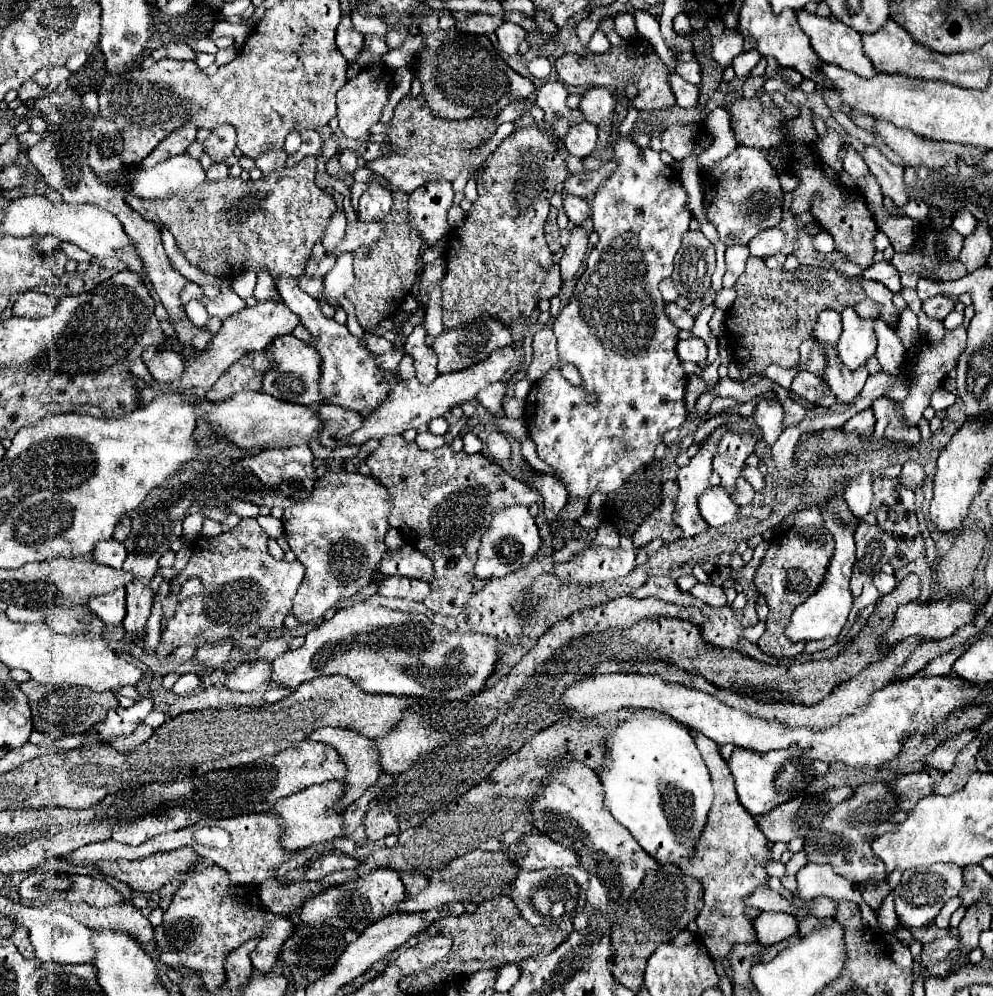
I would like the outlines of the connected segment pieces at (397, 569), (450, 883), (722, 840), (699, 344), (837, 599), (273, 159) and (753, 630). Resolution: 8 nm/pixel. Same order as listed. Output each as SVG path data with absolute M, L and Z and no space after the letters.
M403 545L399 549L387 549L377 571L383 575L401 575L401 577L415 577L421 581L429 581L433 577L431 559L419 553L411 545Z
M475 849L475 851L469 851L469 853L453 859L443 869L435 871L429 877L429 885L423 891L419 891L415 895L405 893L403 901L397 905L397 911L399 913L419 913L419 911L429 911L433 907L441 907L441 905L451 903L451 901L481 903L481 901L487 901L491 897L505 895L515 873L517 873L517 869L515 869L515 865L511 865L507 861L505 853L501 853L501 851L487 853L487 851Z
M695 733L693 739L711 773L715 801L709 811L707 825L703 827L703 833L695 845L695 855L689 857L689 861L683 865L683 873L697 877L705 887L705 905L695 919L699 925L697 937L707 947L711 957L723 961L731 977L731 969L727 961L727 953L731 945L755 941L753 923L743 915L745 911L743 897L751 893L755 885L767 885L767 873L763 865L769 861L769 847L767 847L767 839L763 837L751 813L747 813L739 805L735 785L731 781L731 771L727 769L727 763L721 757L715 741L707 739L703 733Z
M693 337L693 339L677 343L677 355L681 361L691 361L691 363L703 365L707 359L707 347L701 339Z
M823 509L823 519L827 529L831 531L833 539L835 539L835 553L831 559L831 565L827 569L827 579L825 583L819 587L819 591L815 591L815 595L811 595L811 599L807 599L807 603L801 603L793 613L791 613L791 621L785 627L785 635L797 643L797 641L823 641L827 637L837 637L841 633L841 629L847 623L851 605L853 605L853 595L849 591L849 577L851 577L851 569L855 563L855 541L853 541L853 527L843 527L839 525L831 513L827 513Z
M269 149L259 159L255 159L255 165L263 171L263 175L267 175L273 173L275 169L285 167L285 159L287 159L285 149Z
M757 623L751 627L744 628L742 630L742 635L750 640L751 642L757 644L757 641L761 637L765 630L765 623Z

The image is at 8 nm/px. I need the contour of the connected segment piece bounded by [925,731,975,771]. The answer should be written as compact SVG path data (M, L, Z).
M963 731L955 737L951 737L951 741L945 741L941 743L937 749L933 749L927 757L925 757L925 763L937 771L947 771L951 769L957 753L975 737L975 731Z

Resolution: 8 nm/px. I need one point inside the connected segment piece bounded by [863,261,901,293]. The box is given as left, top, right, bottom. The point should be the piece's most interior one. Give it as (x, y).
(884, 272)

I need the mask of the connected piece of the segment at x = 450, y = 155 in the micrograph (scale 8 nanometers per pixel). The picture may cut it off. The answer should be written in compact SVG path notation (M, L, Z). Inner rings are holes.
M405 97L399 101L399 105L395 107L395 113L393 113L393 119L387 123L387 137L389 137L389 147L391 151L387 151L385 155L373 159L367 163L367 167L377 173L377 175L383 175L393 189L399 189L403 193L413 193L419 185L427 183L427 181L435 181L435 179L447 179L447 181L453 181L459 171L467 165L469 161L469 155L471 151L461 151L461 143L465 141L473 141L477 145L485 143L493 133L495 133L497 125L495 125L495 119L487 121L487 119L467 119L467 121L451 121L451 119L439 119L439 117L433 117L427 109L427 101L419 97Z

